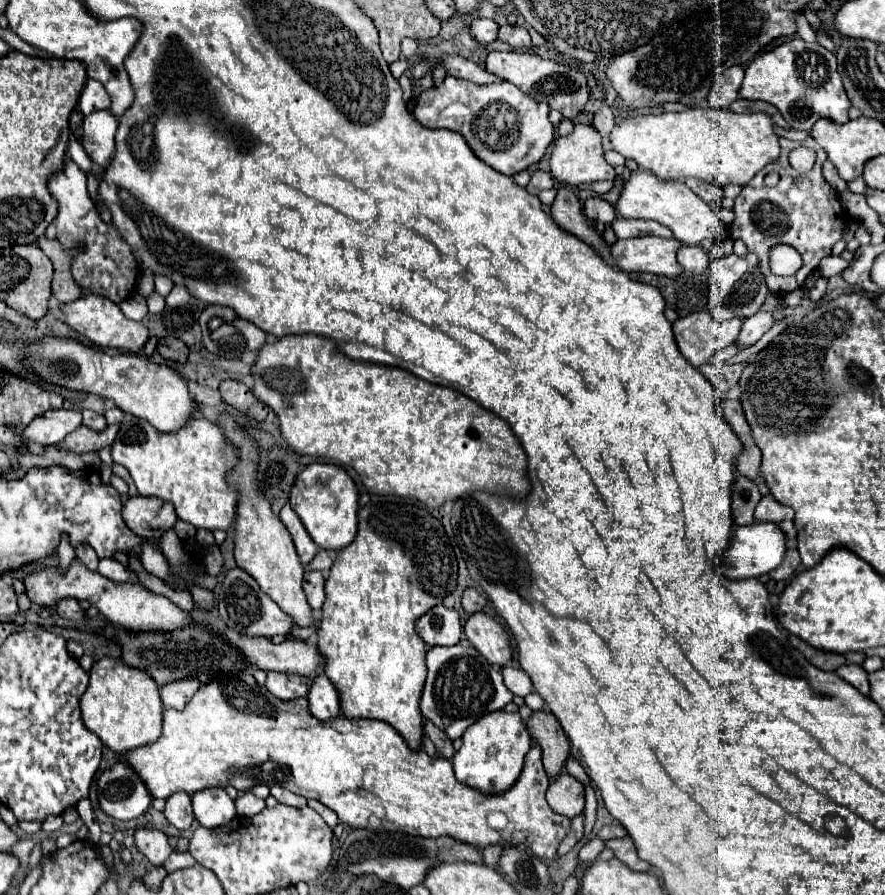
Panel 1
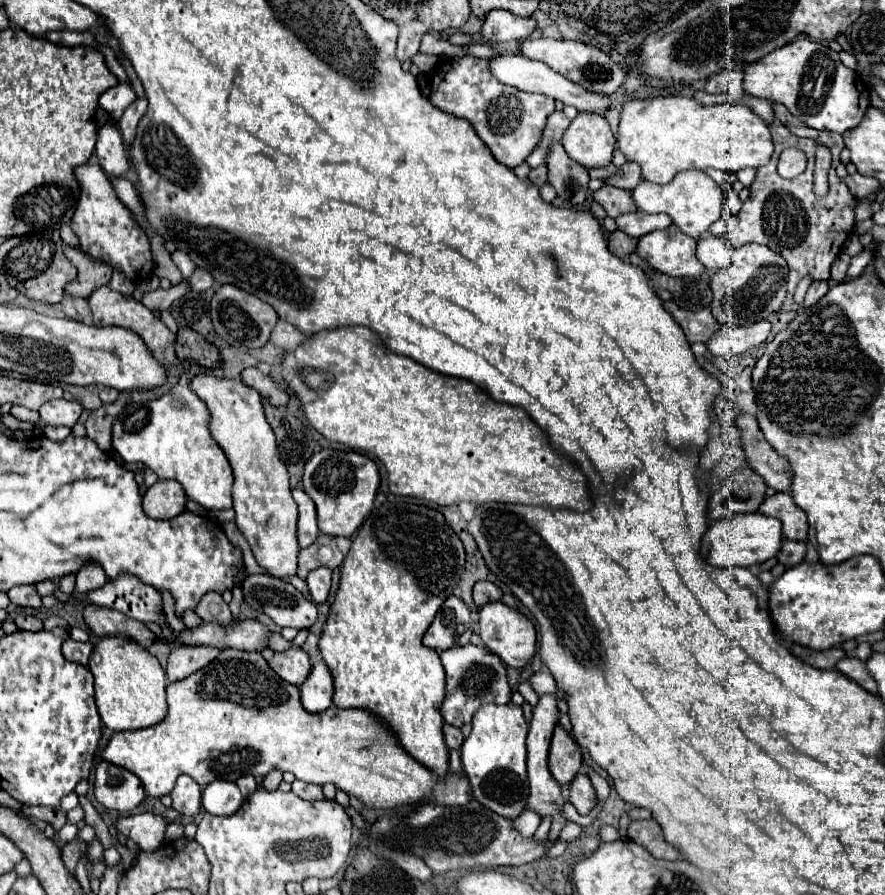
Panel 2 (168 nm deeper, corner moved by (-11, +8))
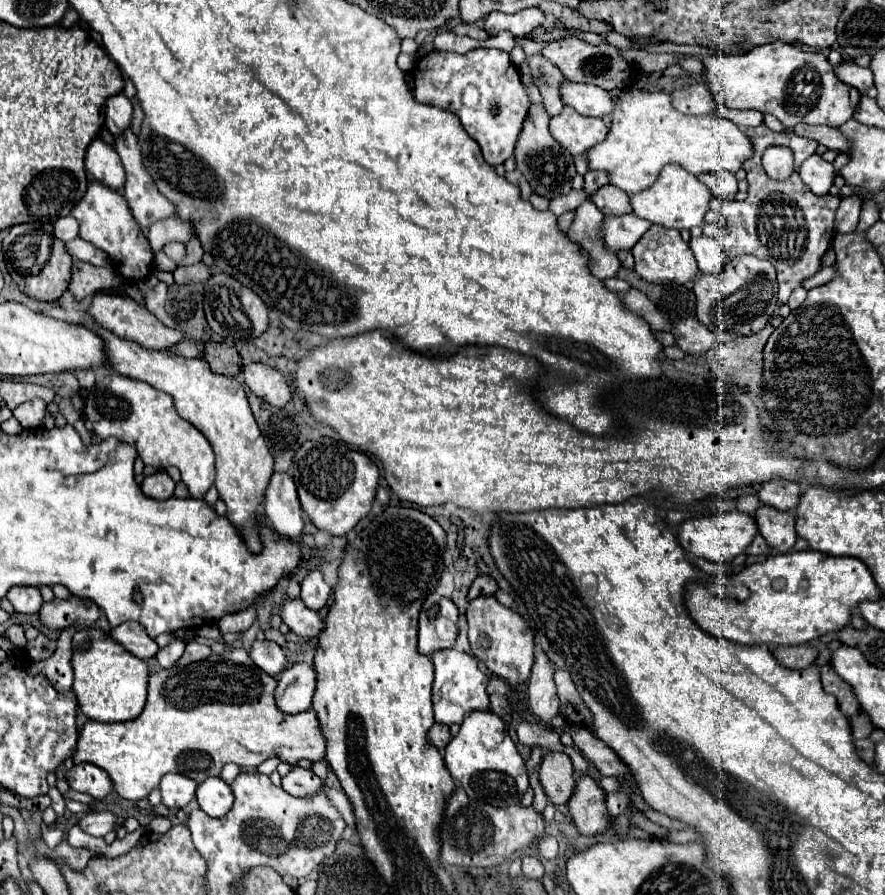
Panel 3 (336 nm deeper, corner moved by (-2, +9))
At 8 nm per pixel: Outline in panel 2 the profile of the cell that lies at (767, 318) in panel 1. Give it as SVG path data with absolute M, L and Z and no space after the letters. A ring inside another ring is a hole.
M764 319L762 323L746 325L746 327L722 327L722 331L718 331L708 341L708 349L714 355L744 353L764 343L766 337L770 335L770 329L772 329L772 323L768 319Z

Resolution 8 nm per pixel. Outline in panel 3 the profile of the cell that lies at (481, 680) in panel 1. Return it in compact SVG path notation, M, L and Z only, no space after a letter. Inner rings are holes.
M439 650L431 654L431 662L435 666L435 680L433 680L433 712L435 722L439 724L461 724L467 714L475 710L487 710L489 708L489 694L487 694L487 682L489 674L479 666L479 662L457 650Z

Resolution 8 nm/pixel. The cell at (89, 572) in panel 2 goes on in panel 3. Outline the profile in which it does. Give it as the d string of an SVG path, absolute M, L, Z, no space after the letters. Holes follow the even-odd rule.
M67 598L67 600L51 600L51 602L43 602L41 610L39 610L39 620L45 628L51 630L65 630L71 626L77 628L87 628L91 624L97 622L101 610L97 610L95 604L91 602L83 602L81 598Z

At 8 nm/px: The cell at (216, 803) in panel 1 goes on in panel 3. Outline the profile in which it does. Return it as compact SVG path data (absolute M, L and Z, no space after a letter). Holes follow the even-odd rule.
M207 778L197 786L197 800L205 814L221 818L233 806L233 792L221 778Z

